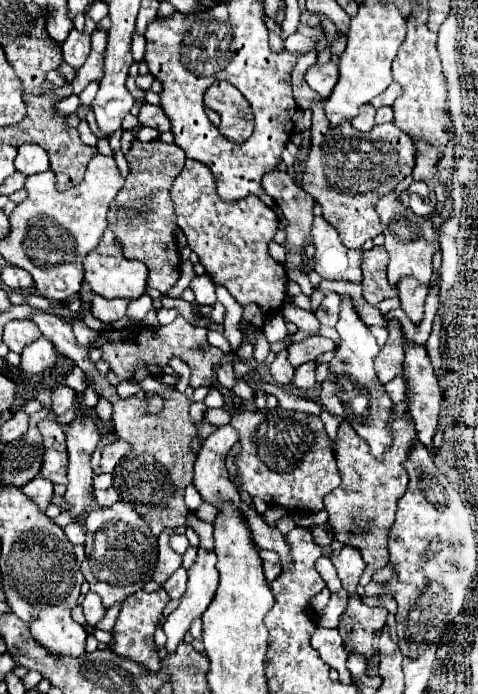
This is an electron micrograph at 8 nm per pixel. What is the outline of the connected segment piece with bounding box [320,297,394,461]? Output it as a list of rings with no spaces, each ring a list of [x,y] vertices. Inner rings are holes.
[[[348,297],[342,299],[340,305],[340,321],[336,325],[336,331],[342,339],[340,347],[336,349],[336,357],[330,361],[330,375],[328,379],[322,383],[322,391],[320,391],[320,403],[322,407],[340,417],[342,421],[348,421],[354,431],[368,443],[370,453],[382,461],[384,451],[392,445],[392,433],[386,431],[388,427],[388,413],[392,413],[392,399],[388,397],[388,393],[384,391],[384,387],[380,385],[376,371],[374,371],[374,359],[380,353],[380,347],[374,339],[374,335],[370,333],[370,329],[360,321],[358,313],[352,309],[352,303],[348,301]],[[340,379],[350,379],[356,383],[356,393],[352,393],[352,397],[342,397],[344,389],[340,385],[336,385]]]

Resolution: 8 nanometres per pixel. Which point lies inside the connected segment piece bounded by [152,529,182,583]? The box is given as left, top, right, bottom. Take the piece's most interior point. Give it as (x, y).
(168, 561)

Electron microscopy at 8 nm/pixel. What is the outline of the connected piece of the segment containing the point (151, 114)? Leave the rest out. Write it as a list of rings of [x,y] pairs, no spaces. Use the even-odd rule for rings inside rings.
[[[142,105],[140,107],[140,115],[138,115],[140,123],[146,125],[146,127],[152,127],[152,129],[158,129],[160,133],[164,131],[170,131],[170,125],[168,125],[168,117],[162,113],[162,107],[154,107],[154,105]]]

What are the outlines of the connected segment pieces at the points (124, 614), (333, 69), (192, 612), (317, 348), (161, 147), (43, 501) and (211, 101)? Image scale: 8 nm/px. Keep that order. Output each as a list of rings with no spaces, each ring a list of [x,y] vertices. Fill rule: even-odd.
[[[164,589],[156,591],[156,593],[146,593],[146,591],[140,591],[140,593],[134,593],[132,597],[128,597],[128,601],[122,603],[122,609],[120,609],[120,615],[118,615],[118,621],[112,629],[112,645],[110,645],[110,651],[116,653],[118,657],[122,659],[130,659],[138,665],[142,665],[146,671],[150,673],[158,673],[162,669],[162,659],[158,657],[158,647],[154,645],[154,631],[160,623],[160,617],[162,617],[162,609],[168,605],[170,597]]]
[[[328,61],[326,65],[310,65],[304,81],[310,85],[310,89],[314,89],[316,93],[320,93],[320,97],[328,97],[328,93],[332,93],[332,85],[336,85],[336,77],[338,77],[338,65]]]
[[[198,547],[198,557],[188,569],[188,587],[180,599],[180,607],[168,615],[162,629],[166,633],[166,651],[174,653],[176,645],[184,639],[184,633],[190,629],[190,623],[208,609],[212,597],[218,589],[218,569],[216,555],[204,547]]]
[[[306,337],[298,343],[292,343],[288,347],[288,361],[292,367],[298,367],[302,363],[314,361],[318,359],[322,353],[332,351],[334,349],[334,341],[324,339],[324,337]]]
[[[136,139],[132,143],[132,149],[126,153],[126,161],[128,161],[130,173],[126,177],[124,189],[118,193],[118,197],[110,205],[108,227],[120,239],[124,247],[124,257],[146,263],[150,271],[146,279],[148,287],[154,287],[160,293],[168,293],[180,277],[180,271],[178,271],[180,251],[172,235],[176,229],[176,223],[172,215],[170,187],[176,175],[180,173],[180,169],[184,169],[186,155],[174,143],[162,143],[160,139],[142,143]]]
[[[36,475],[32,481],[28,481],[28,483],[22,487],[22,491],[38,505],[40,511],[46,511],[46,507],[50,505],[50,497],[52,497],[52,493],[54,493],[52,487],[54,487],[54,485],[52,485],[48,479]]]
[[[216,81],[204,95],[204,105],[220,115],[220,133],[232,143],[244,143],[254,129],[248,101],[226,81]]]

